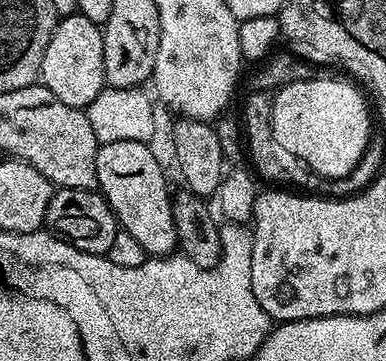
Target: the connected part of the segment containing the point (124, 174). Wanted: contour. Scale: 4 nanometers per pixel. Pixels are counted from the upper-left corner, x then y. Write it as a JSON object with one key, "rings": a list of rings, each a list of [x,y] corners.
{"rings":[[[110,142],[100,145],[96,155],[96,182],[100,195],[112,207],[117,225],[130,233],[142,245],[142,250],[148,252],[149,257],[159,258],[175,253],[178,245],[168,180],[164,177],[164,168],[160,165],[159,158],[150,149],[148,144],[142,142]]]}

